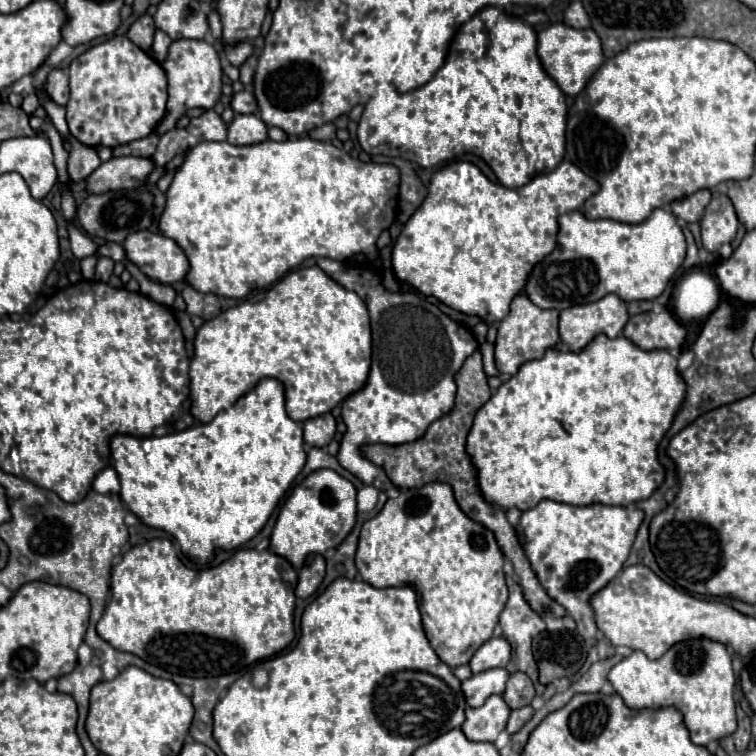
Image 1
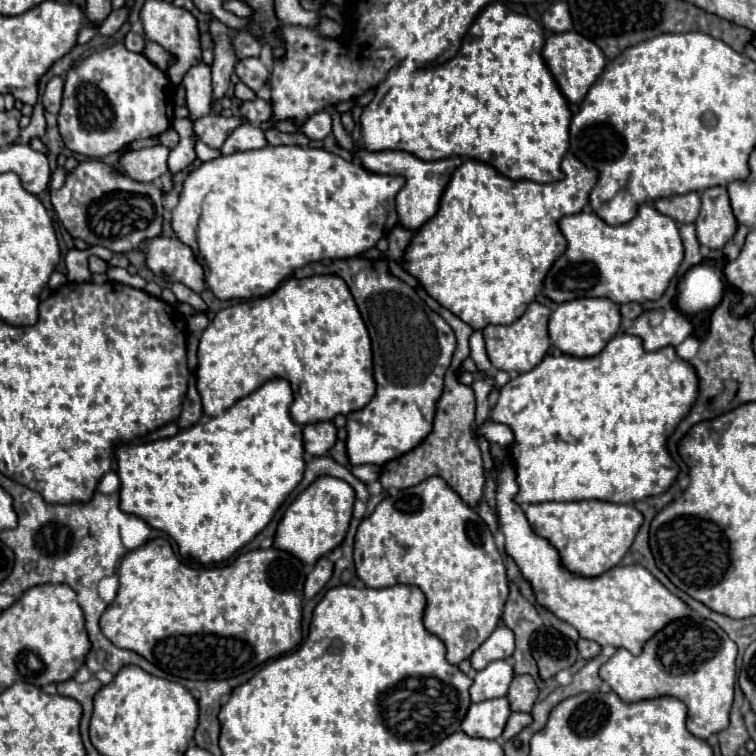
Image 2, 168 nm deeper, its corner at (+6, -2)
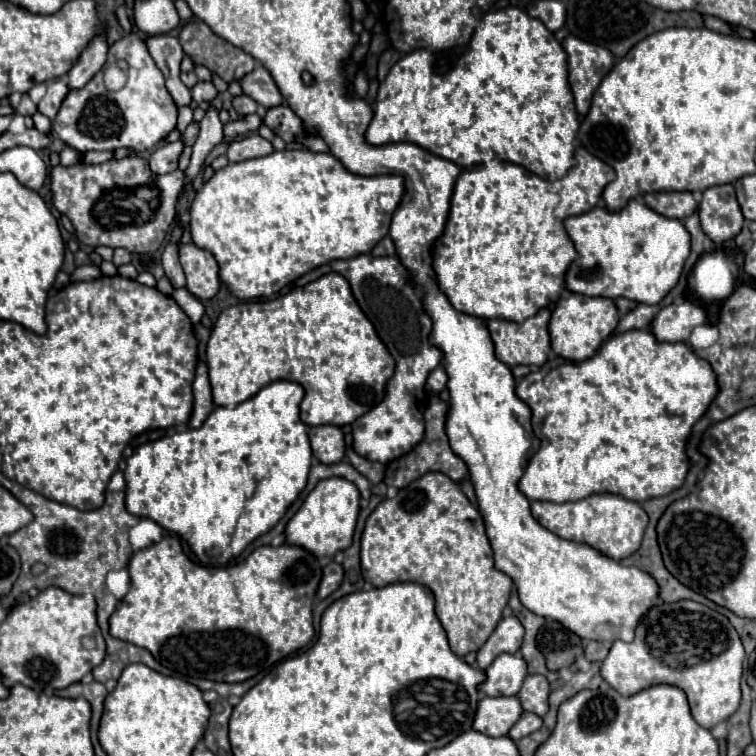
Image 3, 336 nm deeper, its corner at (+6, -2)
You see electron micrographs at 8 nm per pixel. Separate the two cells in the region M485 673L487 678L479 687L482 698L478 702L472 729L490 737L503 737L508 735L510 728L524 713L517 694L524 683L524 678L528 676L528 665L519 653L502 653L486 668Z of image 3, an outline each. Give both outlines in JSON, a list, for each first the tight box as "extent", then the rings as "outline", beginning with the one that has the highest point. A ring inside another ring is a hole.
[{"extent":[479,653,528,696],"outline":[[[502,653],[486,668],[485,673],[487,676],[486,682],[482,683],[479,687],[482,696],[517,696],[524,683],[524,678],[528,676],[528,665],[519,653]]]},{"extent":[472,696,524,737],"outline":[[[482,696],[472,729],[490,737],[503,737],[508,735],[523,713],[524,708],[518,696]]]}]

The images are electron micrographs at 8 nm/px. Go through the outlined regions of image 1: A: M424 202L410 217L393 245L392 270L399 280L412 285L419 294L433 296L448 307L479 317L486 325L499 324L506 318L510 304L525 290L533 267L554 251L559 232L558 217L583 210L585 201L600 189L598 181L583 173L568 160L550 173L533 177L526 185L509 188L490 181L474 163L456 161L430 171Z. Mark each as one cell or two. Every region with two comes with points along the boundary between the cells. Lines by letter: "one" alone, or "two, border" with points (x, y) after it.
A: one

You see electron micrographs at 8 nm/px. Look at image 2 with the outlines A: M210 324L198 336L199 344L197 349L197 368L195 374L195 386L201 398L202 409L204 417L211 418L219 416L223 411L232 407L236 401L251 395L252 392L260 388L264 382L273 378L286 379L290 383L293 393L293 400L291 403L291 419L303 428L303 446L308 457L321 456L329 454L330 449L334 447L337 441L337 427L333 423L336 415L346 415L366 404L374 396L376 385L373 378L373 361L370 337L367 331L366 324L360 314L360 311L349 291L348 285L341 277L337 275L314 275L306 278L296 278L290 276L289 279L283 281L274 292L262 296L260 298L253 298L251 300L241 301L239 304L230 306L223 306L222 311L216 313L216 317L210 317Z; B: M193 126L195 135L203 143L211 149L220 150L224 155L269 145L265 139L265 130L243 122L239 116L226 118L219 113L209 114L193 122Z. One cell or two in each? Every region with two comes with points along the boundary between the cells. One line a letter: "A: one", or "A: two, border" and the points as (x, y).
A: two, border (331, 421), (320, 420), (301, 426)
B: two, border (243, 122), (223, 141), (219, 149)

